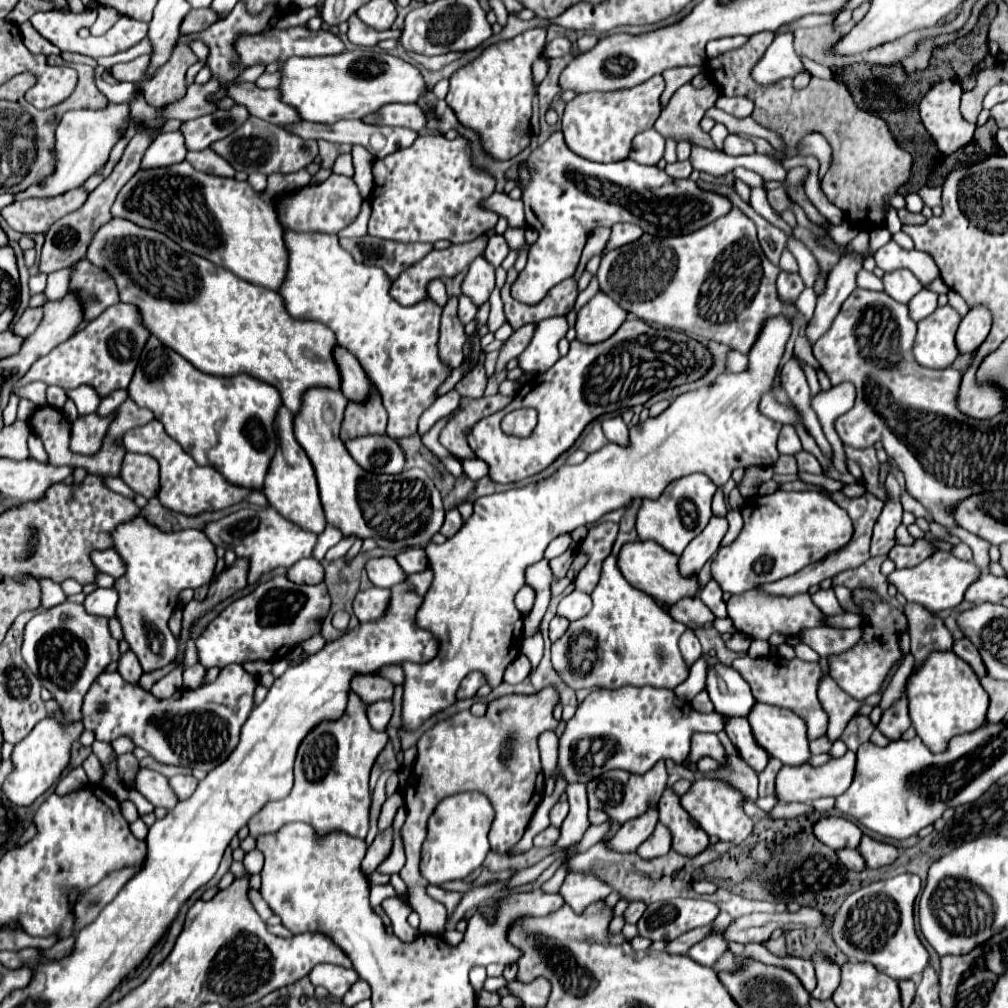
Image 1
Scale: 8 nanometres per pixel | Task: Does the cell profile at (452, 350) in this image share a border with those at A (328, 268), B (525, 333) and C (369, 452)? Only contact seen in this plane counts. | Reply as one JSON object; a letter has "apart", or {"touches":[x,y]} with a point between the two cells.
{"A":{"touches":[437,341]},"B":"apart","C":"apart"}

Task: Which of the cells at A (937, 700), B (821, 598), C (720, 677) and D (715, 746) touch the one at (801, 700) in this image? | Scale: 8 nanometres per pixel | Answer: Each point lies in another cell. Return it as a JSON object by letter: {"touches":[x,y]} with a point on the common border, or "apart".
{"A":"apart","B":"apart","C":{"touches":[745,682]},"D":"apart"}

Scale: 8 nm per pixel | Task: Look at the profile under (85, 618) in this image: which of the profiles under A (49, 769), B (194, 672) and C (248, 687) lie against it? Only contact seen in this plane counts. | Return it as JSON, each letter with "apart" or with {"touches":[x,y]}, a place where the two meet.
{"A":{"touches":[72,722]},"B":"apart","C":{"touches":[86,694]}}

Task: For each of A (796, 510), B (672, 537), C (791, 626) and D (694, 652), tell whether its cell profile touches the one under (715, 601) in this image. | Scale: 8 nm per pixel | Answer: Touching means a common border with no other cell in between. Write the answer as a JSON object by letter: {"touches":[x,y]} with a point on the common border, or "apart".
{"A":{"touches":[718,585]},"B":"apart","C":{"touches":[726,610]},"D":"apart"}

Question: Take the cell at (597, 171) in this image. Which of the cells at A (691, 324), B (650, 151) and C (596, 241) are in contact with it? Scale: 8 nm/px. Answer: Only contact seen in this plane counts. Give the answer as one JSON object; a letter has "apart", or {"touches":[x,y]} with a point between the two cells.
{"A":{"touches":[688,232]},"B":{"touches":[641,163]},"C":{"touches":[585,245]}}

